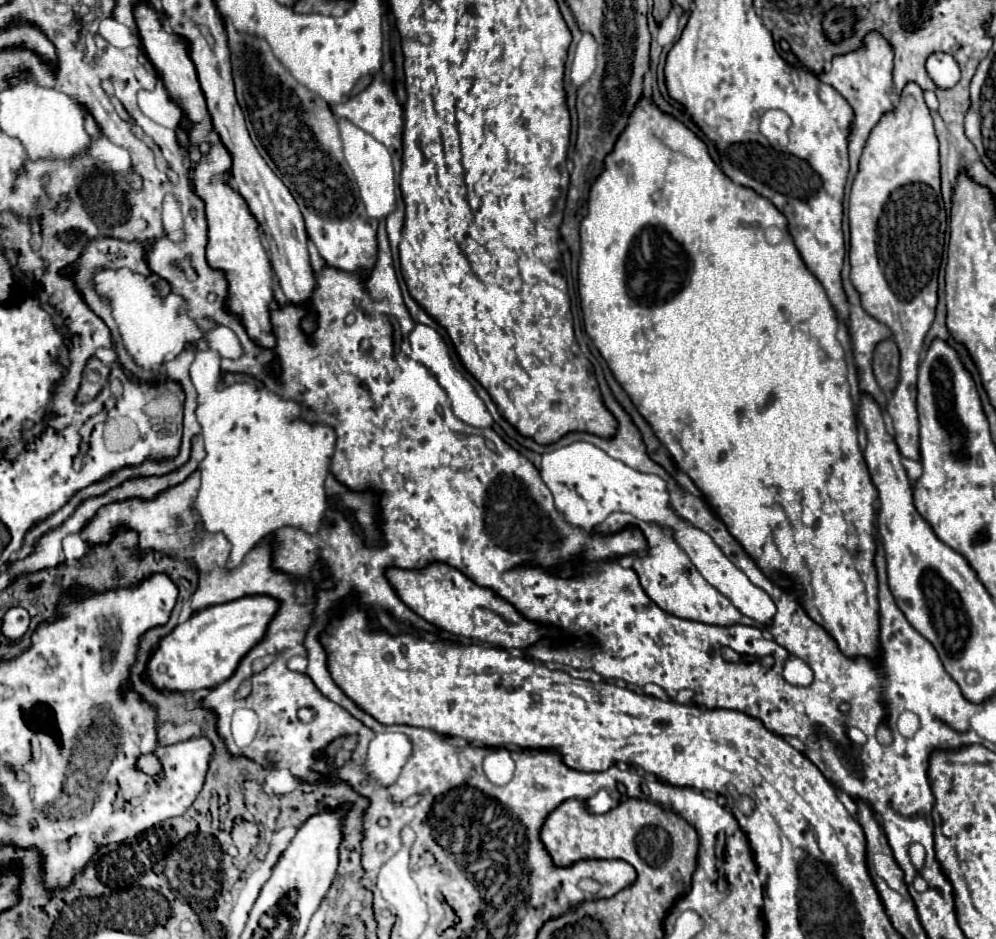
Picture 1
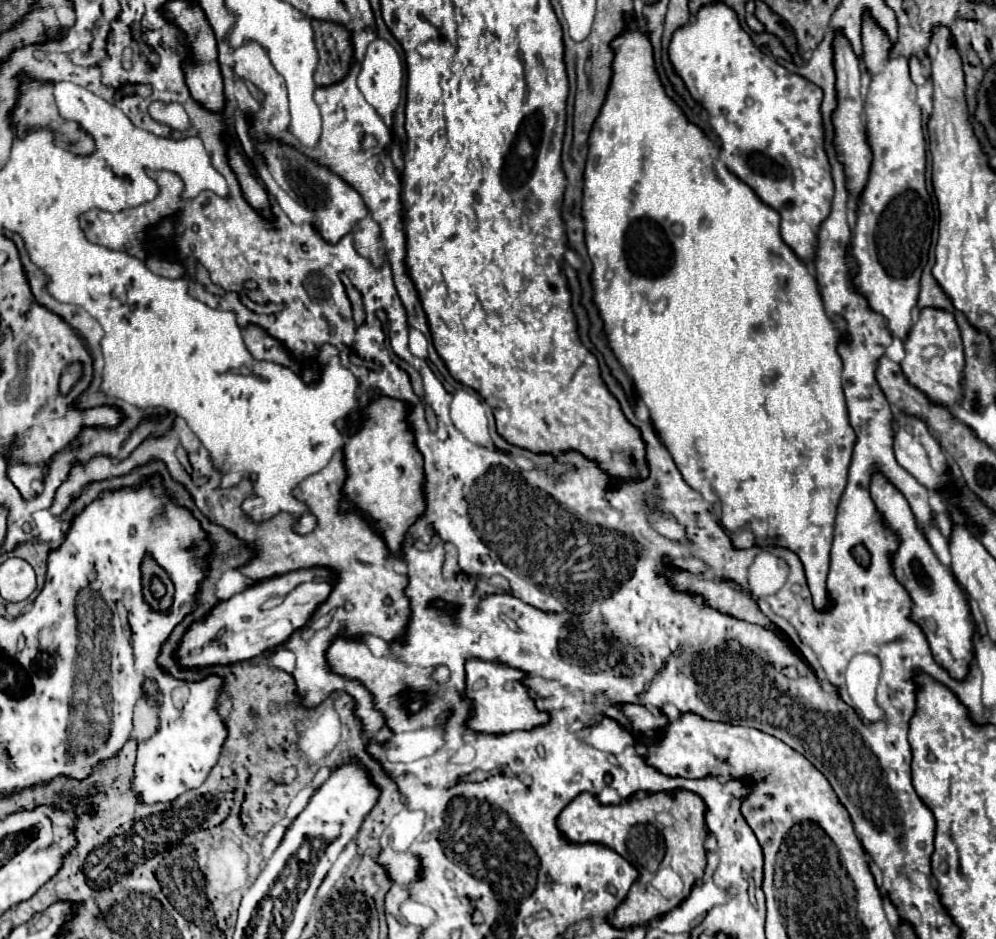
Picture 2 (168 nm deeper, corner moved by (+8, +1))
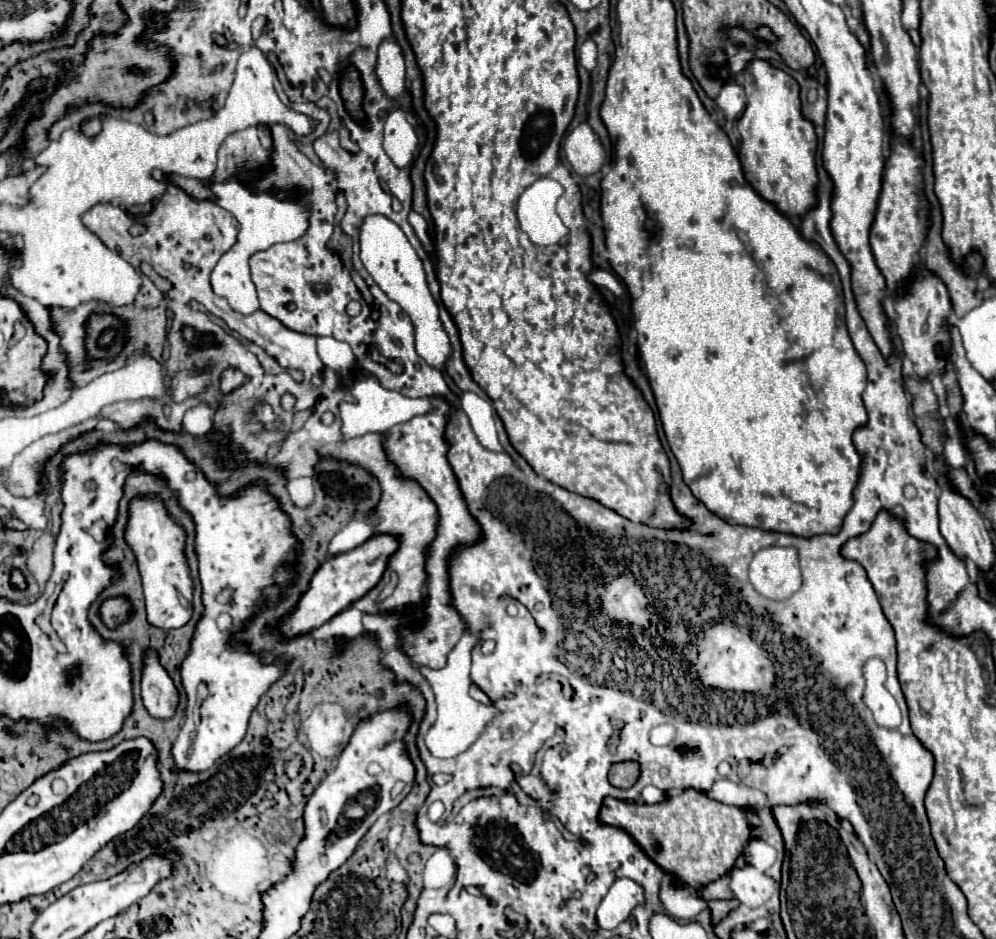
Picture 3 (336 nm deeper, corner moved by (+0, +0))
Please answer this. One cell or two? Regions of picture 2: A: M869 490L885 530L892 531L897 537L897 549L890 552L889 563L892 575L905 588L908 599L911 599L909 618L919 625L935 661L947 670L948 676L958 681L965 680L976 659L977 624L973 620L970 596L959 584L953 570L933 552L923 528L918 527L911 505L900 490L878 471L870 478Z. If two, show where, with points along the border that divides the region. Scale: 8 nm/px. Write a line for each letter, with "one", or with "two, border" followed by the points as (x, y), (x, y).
A: one

